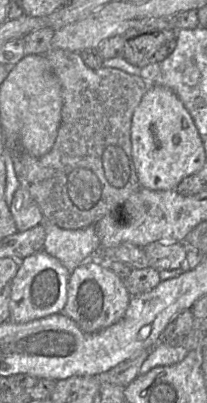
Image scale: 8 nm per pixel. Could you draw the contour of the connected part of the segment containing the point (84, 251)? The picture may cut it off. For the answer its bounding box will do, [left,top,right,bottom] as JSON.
[41,216,101,274]

